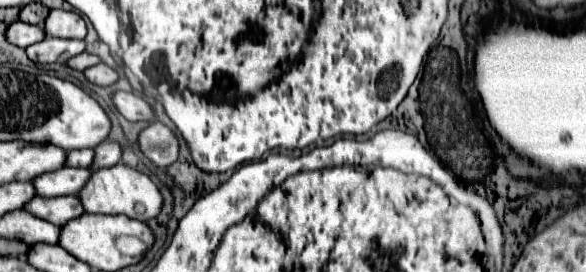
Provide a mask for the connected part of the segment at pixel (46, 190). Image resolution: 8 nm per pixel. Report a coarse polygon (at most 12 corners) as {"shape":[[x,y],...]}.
{"shape":[[63,167],[33,179],[41,197],[77,195],[91,169]]}

